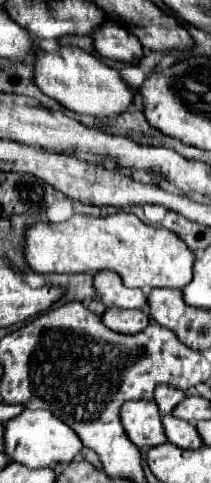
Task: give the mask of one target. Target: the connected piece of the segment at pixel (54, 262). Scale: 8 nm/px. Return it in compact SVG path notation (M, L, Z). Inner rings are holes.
M118 211L106 217L90 217L90 215L72 215L62 223L46 223L36 221L24 233L24 257L32 271L36 273L96 273L98 269L110 269L122 277L126 287L138 289L156 289L170 287L182 289L190 283L192 277L192 251L168 229L156 229L142 223L134 213Z

